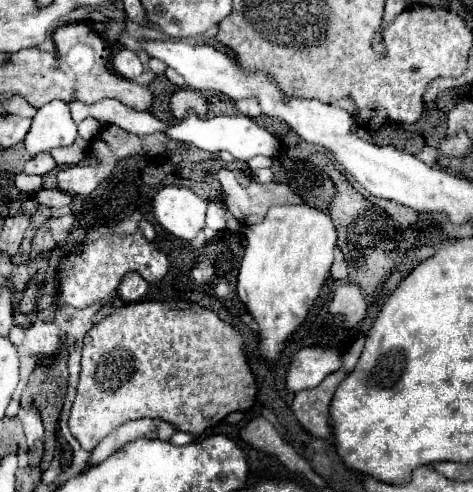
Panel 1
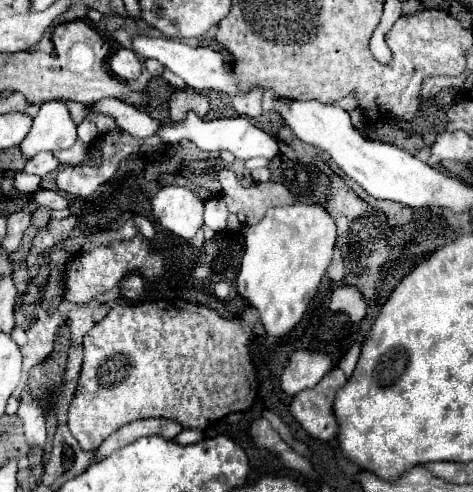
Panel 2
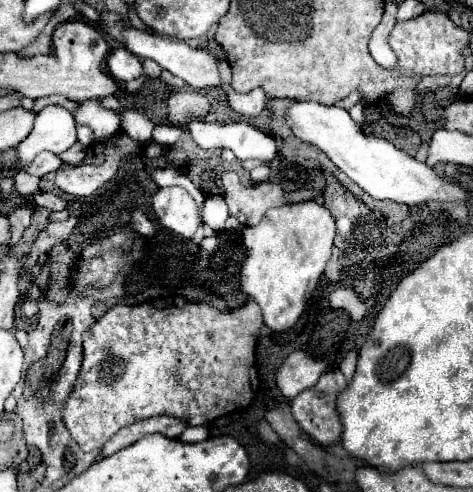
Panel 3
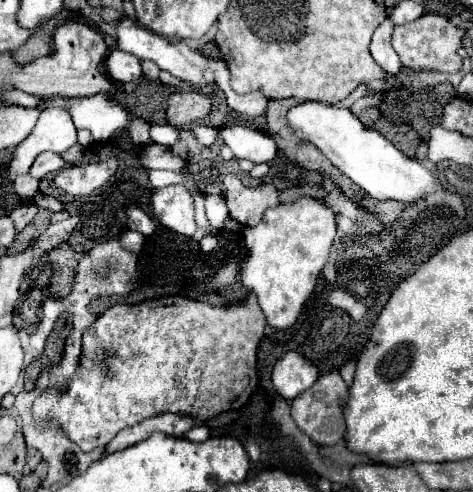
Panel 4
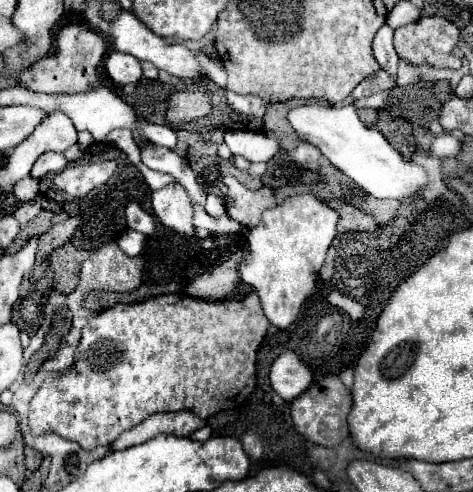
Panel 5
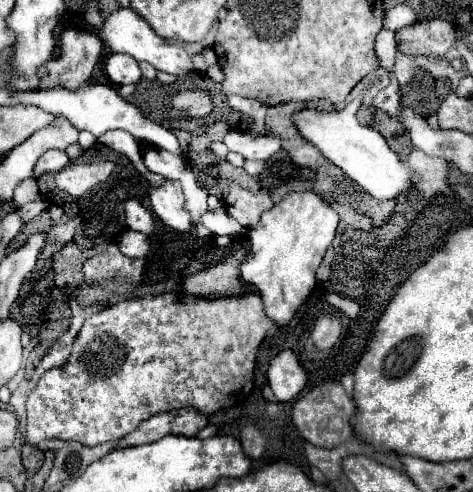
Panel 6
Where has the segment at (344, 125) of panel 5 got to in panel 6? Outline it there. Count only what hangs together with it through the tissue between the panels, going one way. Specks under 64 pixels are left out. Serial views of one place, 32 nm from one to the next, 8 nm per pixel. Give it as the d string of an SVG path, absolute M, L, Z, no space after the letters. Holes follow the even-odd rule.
M352 100L344 110L340 112L320 112L320 110L302 110L294 114L294 124L300 130L300 134L312 142L316 148L322 150L322 154L338 164L362 190L366 190L374 198L394 198L400 192L406 192L412 180L412 172L398 160L398 156L388 148L382 134L378 134L372 128L360 126L356 120L358 100Z

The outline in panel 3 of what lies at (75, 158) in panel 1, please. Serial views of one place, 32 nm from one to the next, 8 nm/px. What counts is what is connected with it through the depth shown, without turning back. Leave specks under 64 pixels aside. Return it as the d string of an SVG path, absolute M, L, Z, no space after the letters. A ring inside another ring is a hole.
M76 142L72 148L68 148L66 152L60 154L60 158L64 160L64 164L72 164L72 166L78 166L84 158L84 146L80 142Z

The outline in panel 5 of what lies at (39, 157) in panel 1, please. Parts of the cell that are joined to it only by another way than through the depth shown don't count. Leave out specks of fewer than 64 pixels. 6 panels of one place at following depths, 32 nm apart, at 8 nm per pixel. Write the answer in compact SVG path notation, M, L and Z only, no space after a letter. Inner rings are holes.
M44 152L36 160L36 164L32 168L32 176L34 178L42 178L42 176L46 176L50 172L58 174L66 164L68 164L68 160L66 160L66 156L62 152Z

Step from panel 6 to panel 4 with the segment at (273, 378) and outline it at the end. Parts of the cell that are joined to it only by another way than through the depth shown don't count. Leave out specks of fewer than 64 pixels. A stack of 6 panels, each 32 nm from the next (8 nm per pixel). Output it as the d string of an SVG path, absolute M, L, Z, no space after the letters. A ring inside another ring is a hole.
M286 352L272 368L272 384L286 400L294 400L298 394L308 390L316 378L318 368L304 360L298 352Z

